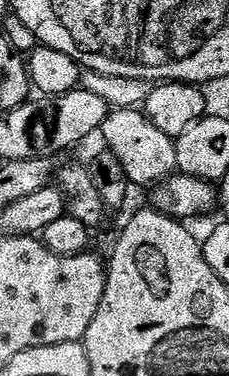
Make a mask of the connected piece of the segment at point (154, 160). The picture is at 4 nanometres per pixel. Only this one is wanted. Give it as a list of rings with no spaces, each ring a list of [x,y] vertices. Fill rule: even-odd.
[[[117,108],[109,112],[98,133],[108,144],[105,145],[107,152],[113,153],[118,163],[122,163],[133,186],[155,187],[177,172],[175,140],[166,135],[166,131],[158,131],[158,127],[154,127],[152,120],[139,108]]]

